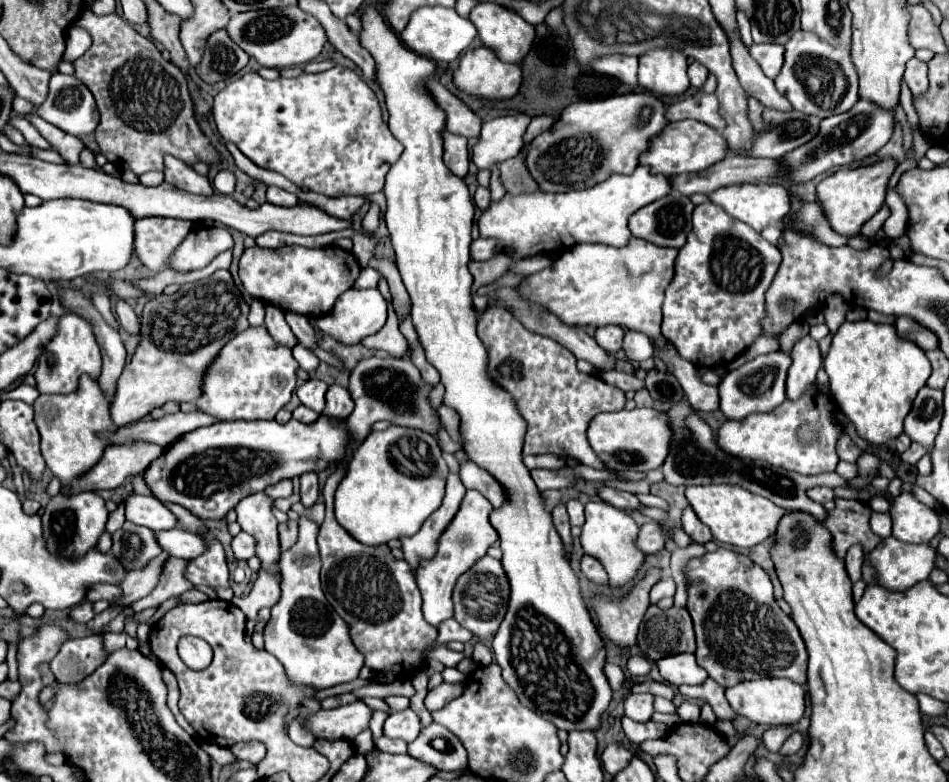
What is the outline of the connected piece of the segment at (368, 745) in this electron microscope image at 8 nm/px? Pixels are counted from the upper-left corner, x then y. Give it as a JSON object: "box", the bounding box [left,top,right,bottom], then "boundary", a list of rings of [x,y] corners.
{"box":[354,728,374,755],"boundary":[[[369,728],[361,732],[354,739],[355,750],[358,754],[366,755],[370,750],[374,748],[372,734]]]}

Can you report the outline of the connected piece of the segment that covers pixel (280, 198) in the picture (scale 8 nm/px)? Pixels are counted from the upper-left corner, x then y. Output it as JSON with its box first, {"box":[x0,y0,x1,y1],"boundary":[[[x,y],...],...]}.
{"box":[267,186,299,206],"boundary":[[[269,186],[269,190],[267,190],[267,202],[277,204],[277,206],[297,206],[299,198],[295,194],[283,190],[283,188]]]}

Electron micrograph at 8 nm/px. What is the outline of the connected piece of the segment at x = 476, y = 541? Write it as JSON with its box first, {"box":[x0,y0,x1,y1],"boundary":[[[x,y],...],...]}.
{"box":[415,490,499,628],"boundary":[[[467,490],[457,516],[451,520],[451,524],[447,526],[447,530],[443,532],[443,536],[439,540],[437,556],[429,562],[421,562],[415,576],[417,576],[417,586],[421,590],[421,596],[423,596],[423,616],[431,626],[437,628],[441,624],[441,620],[453,618],[451,592],[453,592],[455,580],[463,572],[467,572],[475,564],[475,560],[485,556],[487,548],[495,540],[499,540],[497,530],[489,522],[491,512],[493,512],[493,506],[483,494],[479,494],[477,490]]]}

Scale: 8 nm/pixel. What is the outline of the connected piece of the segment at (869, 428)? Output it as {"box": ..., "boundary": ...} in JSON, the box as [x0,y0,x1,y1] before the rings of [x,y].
{"box":[823,320,931,444],"boundary":[[[871,320],[843,322],[823,358],[823,368],[829,376],[831,398],[839,410],[855,424],[861,438],[875,444],[885,444],[903,432],[903,420],[931,374],[931,364],[915,342],[897,338],[893,324],[875,324]]]}

